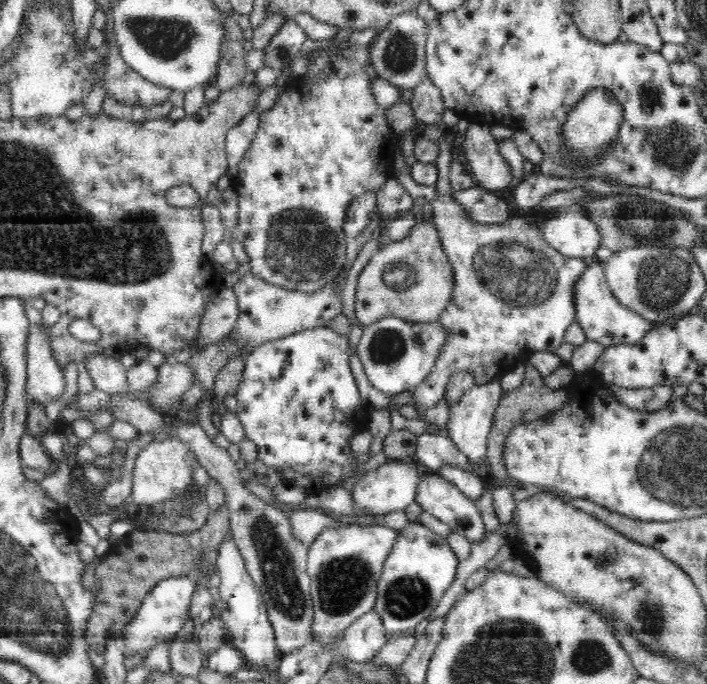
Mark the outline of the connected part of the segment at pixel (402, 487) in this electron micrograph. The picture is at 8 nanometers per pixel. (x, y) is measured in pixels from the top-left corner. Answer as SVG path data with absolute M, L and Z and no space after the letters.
M392 461L385 462L362 475L350 490L354 512L366 515L386 515L397 510L405 510L416 500L416 488L424 471L420 470L416 462Z

